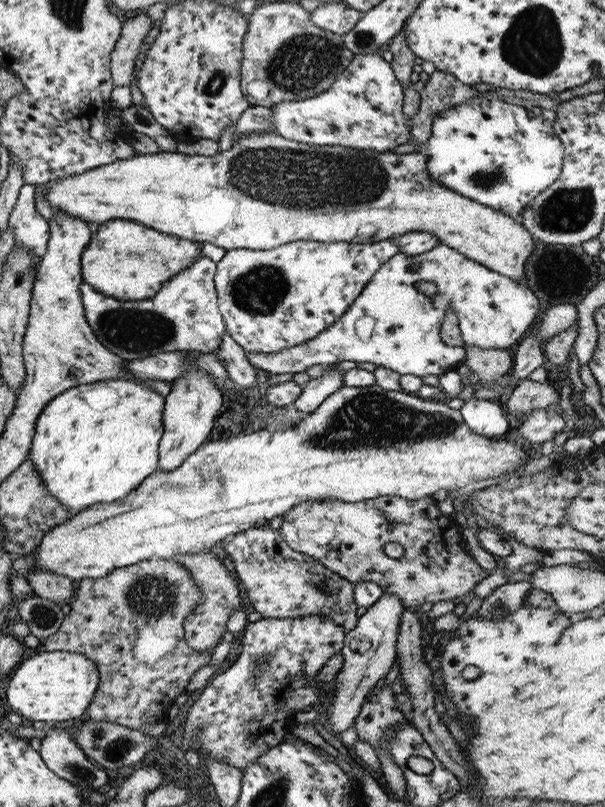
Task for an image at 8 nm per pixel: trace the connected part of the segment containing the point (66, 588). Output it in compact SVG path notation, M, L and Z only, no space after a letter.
M33 569L26 574L26 582L36 597L51 600L55 604L71 603L75 596L75 582L45 569Z

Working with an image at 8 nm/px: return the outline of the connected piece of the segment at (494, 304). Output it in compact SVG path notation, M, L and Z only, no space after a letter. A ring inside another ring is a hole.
M439 243L437 246L415 256L407 256L403 253L395 253L388 258L373 273L369 282L363 287L359 296L350 303L347 310L331 323L329 327L311 340L284 348L279 352L267 354L266 352L246 352L247 360L259 370L267 374L293 374L303 372L309 366L316 364L335 364L342 360L351 362L371 362L376 367L385 367L394 370L397 374L412 374L417 378L423 376L439 376L451 371L464 357L464 346L448 346L439 337L439 328L443 322L443 314L447 310L453 310L459 321L459 332L463 344L478 346L482 349L506 349L515 344L537 316L539 304L535 294L524 284L514 281L512 278L489 270L486 266L465 258L456 250ZM419 280L433 282L437 293L433 297L427 297L415 289L415 283Z

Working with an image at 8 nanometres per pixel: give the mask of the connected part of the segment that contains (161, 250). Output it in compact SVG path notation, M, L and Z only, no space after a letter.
M121 219L95 226L80 256L80 275L95 292L120 301L143 300L156 294L162 282L180 273L201 255L201 243L157 232Z

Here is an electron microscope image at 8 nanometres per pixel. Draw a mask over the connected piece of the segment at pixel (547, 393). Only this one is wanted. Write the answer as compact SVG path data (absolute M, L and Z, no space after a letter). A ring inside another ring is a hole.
M520 379L512 389L511 395L505 402L507 412L513 419L520 421L527 411L541 407L550 408L558 402L559 393L545 382L535 382L530 379Z

